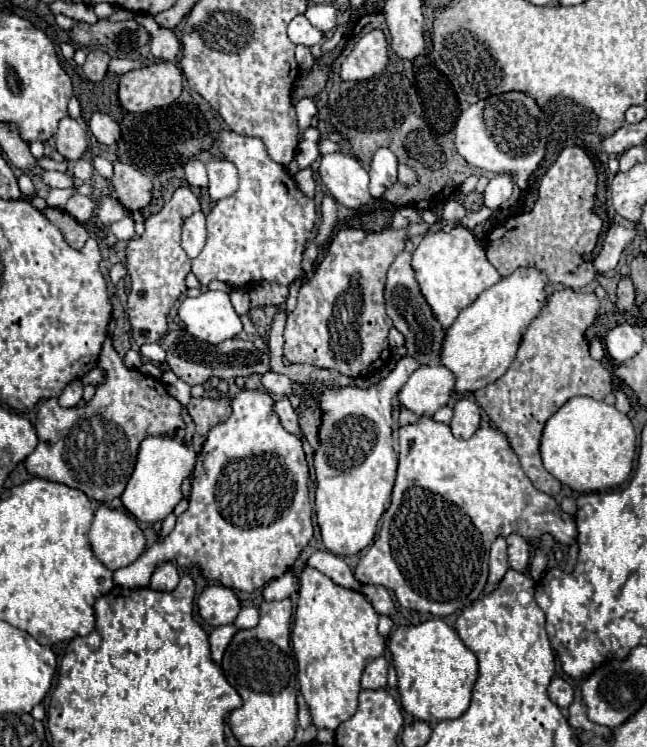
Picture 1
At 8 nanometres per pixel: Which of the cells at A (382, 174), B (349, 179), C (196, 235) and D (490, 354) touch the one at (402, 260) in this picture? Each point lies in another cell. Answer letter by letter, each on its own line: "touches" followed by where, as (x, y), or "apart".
A: apart
B: apart
C: apart
D: touches (441, 346)

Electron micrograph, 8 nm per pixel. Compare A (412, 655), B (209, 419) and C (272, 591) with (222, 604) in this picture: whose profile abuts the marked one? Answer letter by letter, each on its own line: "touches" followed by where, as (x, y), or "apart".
A: apart
B: apart
C: apart

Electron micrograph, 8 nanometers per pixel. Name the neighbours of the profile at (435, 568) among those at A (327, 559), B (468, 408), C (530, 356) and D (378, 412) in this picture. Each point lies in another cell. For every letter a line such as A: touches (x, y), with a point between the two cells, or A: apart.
A: touches (356, 579)
B: touches (465, 438)
C: touches (519, 461)
D: touches (387, 504)

